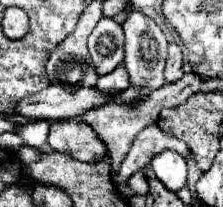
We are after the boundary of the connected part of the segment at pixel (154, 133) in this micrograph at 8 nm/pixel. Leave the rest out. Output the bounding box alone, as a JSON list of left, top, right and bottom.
[114,123,190,183]

